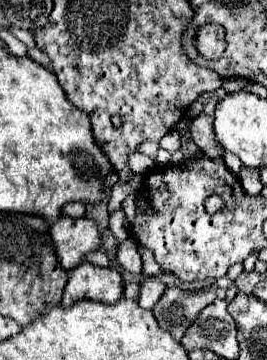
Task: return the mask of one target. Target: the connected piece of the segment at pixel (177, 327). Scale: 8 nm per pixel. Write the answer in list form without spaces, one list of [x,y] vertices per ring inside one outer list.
[[[167,288],[161,300],[155,304],[153,314],[163,330],[167,330],[177,342],[181,342],[187,328],[195,322],[199,312],[215,298],[224,299],[226,292],[220,288],[207,288],[201,292],[185,292],[181,288]]]

